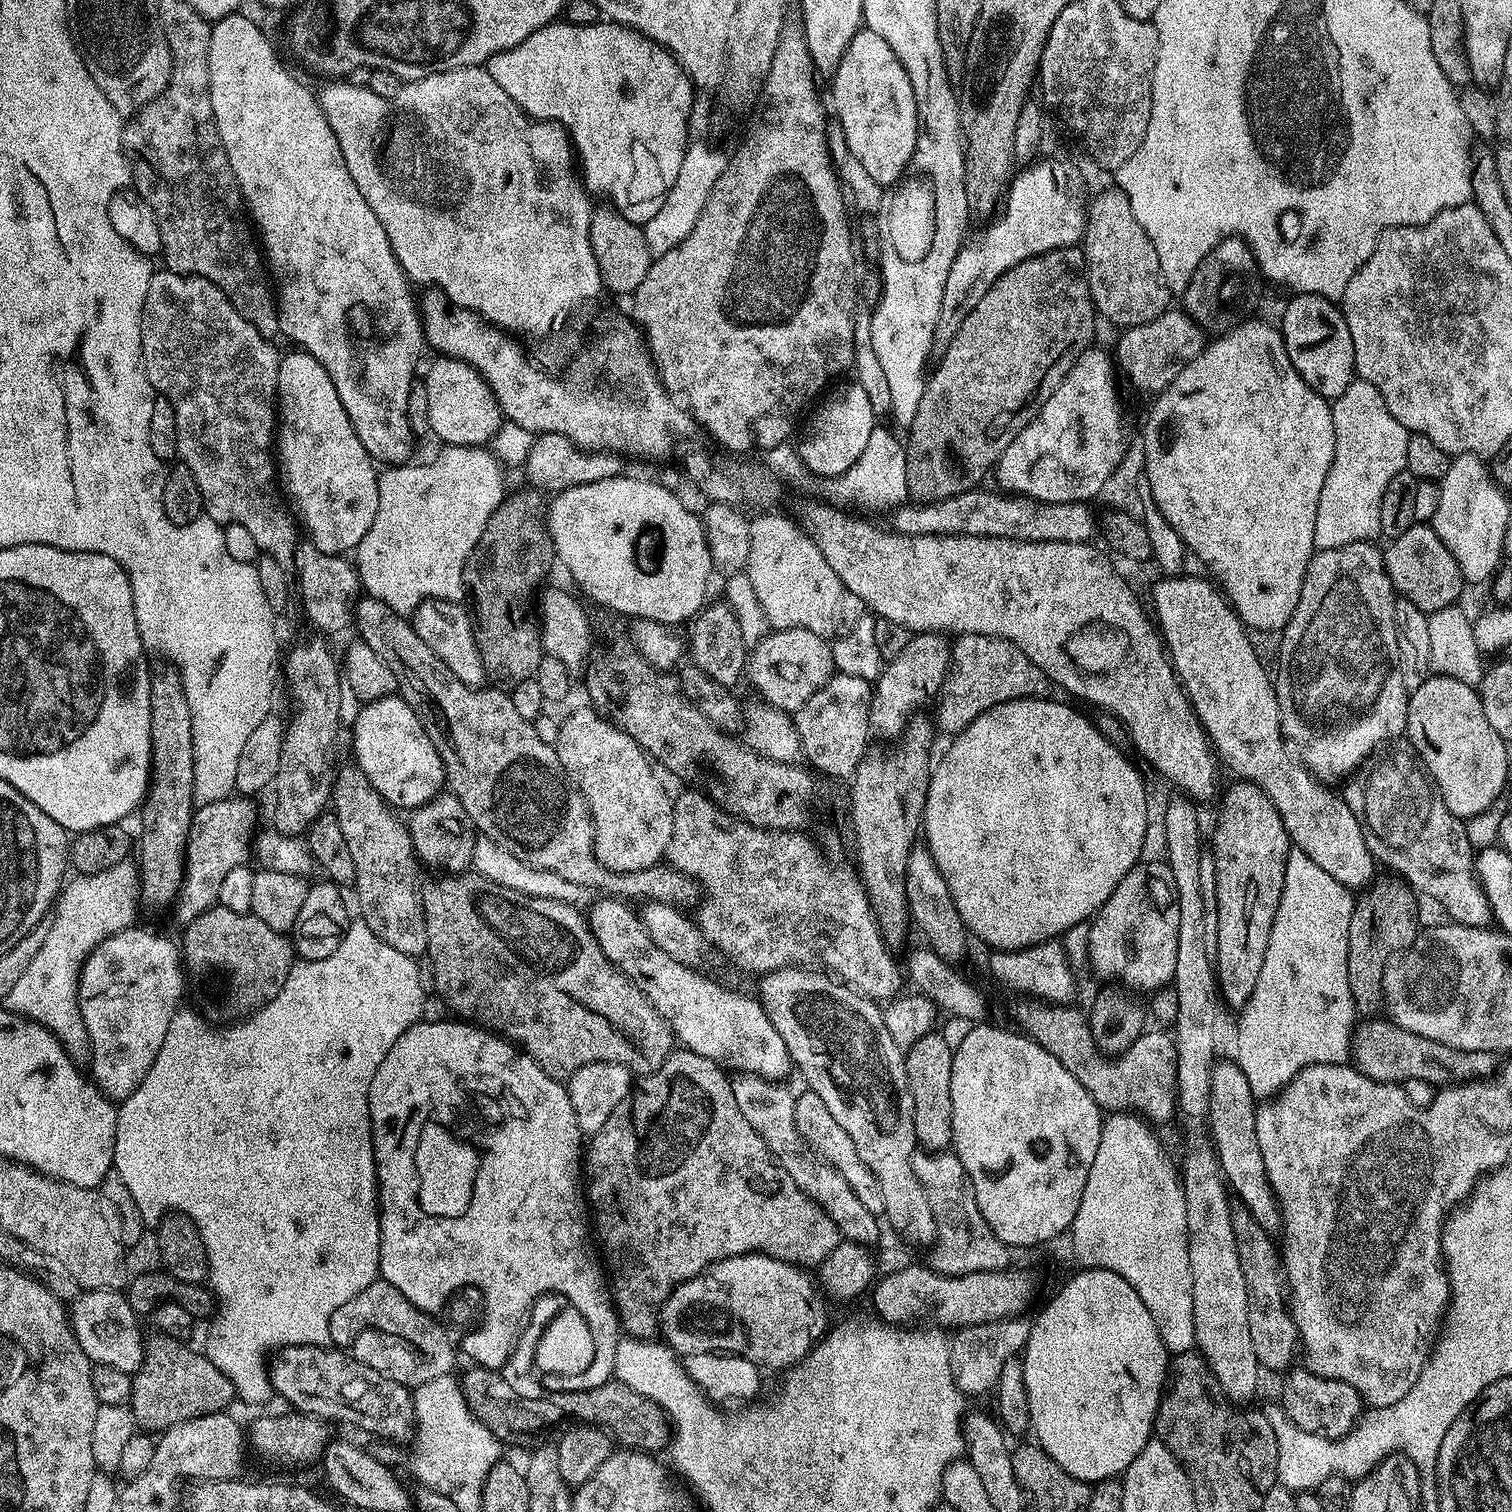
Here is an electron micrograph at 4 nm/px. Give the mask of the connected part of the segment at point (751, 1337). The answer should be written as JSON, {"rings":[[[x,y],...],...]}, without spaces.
{"rings":[[[759,1254],[731,1256],[678,1285],[664,1299],[658,1328],[662,1336],[664,1332],[663,1339],[668,1347],[681,1357],[719,1352],[741,1356],[764,1370],[784,1370],[797,1363],[825,1335],[829,1324],[828,1308],[824,1300],[825,1293],[818,1287],[811,1271]]]}

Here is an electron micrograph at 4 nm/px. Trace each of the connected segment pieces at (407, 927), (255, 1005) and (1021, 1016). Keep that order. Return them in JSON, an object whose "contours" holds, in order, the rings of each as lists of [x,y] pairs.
{"contours":[[[[348,762],[345,768],[335,769],[330,808],[342,830],[342,838],[346,840],[350,858],[354,862],[354,874],[356,875],[354,891],[356,891],[356,900],[360,903],[361,913],[359,912],[359,915],[364,924],[370,926],[370,930],[374,930],[374,934],[379,940],[386,942],[386,946],[394,946],[394,950],[413,958],[423,957],[428,950],[424,902],[421,889],[419,887],[416,889],[418,861],[412,850],[412,839],[405,821],[396,817],[399,815],[372,789],[372,784],[366,778],[364,771],[357,768],[352,762]]],[[[221,906],[208,908],[193,920],[187,921],[182,940],[182,967],[190,981],[190,988],[196,991],[196,1000],[200,1003],[199,1011],[205,1020],[216,1026],[228,1026],[239,1022],[263,1008],[265,1004],[282,990],[288,972],[294,963],[294,949],[291,939],[283,932],[270,930],[251,914],[234,913]]],[[[1035,998],[1017,1000],[1020,1001],[1012,1008],[1012,1016],[1016,1019],[1017,1024],[1015,1024],[1015,1027],[1023,1035],[1033,1040],[1035,1044],[1042,1046],[1042,1050],[1054,1054],[1054,1058],[1058,1058],[1058,1062],[1062,1062],[1062,1066],[1066,1066],[1066,1070],[1070,1070],[1070,1074],[1074,1074],[1074,1078],[1078,1078],[1078,1082],[1082,1082],[1082,1086],[1086,1086],[1090,1098],[1094,1098],[1094,1102],[1105,1113],[1138,1110],[1139,1115],[1153,1125],[1164,1124],[1172,1115],[1174,1117],[1177,1115],[1176,1045],[1173,1037],[1169,1033],[1168,1036],[1164,1033],[1167,1031],[1156,1030],[1160,1032],[1152,1032],[1152,1030],[1145,1030],[1136,1039],[1134,1046],[1126,1049],[1121,1056],[1105,1056],[1090,1034],[1087,1015],[1083,1011],[1079,1012],[1076,1006],[1072,1004],[1049,1004]]]]}

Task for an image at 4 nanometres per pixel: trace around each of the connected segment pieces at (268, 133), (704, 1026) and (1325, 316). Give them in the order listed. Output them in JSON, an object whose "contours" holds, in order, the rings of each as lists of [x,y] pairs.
{"contours":[[[[233,14],[231,16],[223,16],[220,20],[212,24],[212,33],[210,34],[210,100],[213,102],[214,122],[217,124],[218,137],[221,138],[222,146],[225,147],[226,158],[228,158],[230,162],[230,170],[233,171],[237,186],[240,188],[247,215],[250,217],[251,223],[258,233],[258,240],[262,245],[262,252],[266,257],[266,264],[270,269],[271,279],[274,281],[274,296],[278,301],[280,332],[283,333],[284,336],[285,334],[288,335],[289,338],[296,343],[293,345],[295,345],[297,349],[309,352],[311,356],[318,358],[318,362],[322,362],[322,366],[326,366],[326,374],[330,374],[330,378],[334,382],[334,390],[338,390],[338,398],[342,398],[342,406],[346,410],[346,414],[350,418],[350,422],[354,426],[354,430],[358,434],[362,446],[366,446],[366,450],[372,455],[373,461],[379,462],[384,466],[407,464],[413,459],[412,444],[414,445],[414,437],[412,434],[412,427],[408,421],[408,415],[406,414],[406,402],[410,398],[410,390],[414,383],[412,371],[416,368],[416,359],[419,358],[420,351],[425,351],[426,348],[424,326],[420,319],[418,304],[414,296],[412,300],[412,291],[414,291],[413,285],[410,283],[408,277],[404,275],[404,270],[399,264],[398,258],[394,258],[394,250],[390,250],[390,238],[386,238],[386,230],[382,230],[382,222],[378,222],[378,217],[374,214],[374,210],[370,210],[370,205],[366,203],[366,198],[362,198],[362,194],[358,191],[358,186],[354,186],[354,178],[350,178],[350,170],[346,170],[346,162],[342,158],[342,150],[338,146],[338,140],[334,138],[334,132],[330,130],[330,124],[326,122],[326,118],[322,114],[317,95],[314,92],[311,93],[302,81],[295,80],[295,78],[288,73],[287,66],[276,57],[276,48],[268,41],[267,34],[264,33],[250,17],[244,15],[245,14]]],[[[600,898],[592,909],[587,909],[586,919],[592,936],[598,942],[602,954],[611,964],[615,964],[629,980],[642,990],[642,994],[652,1003],[654,1010],[672,1029],[672,1035],[680,1040],[685,1049],[694,1054],[702,1054],[725,1069],[735,1070],[737,1073],[749,1072],[767,1080],[783,1081],[784,1075],[793,1071],[792,1056],[786,1050],[786,1042],[782,1042],[782,1034],[774,1030],[770,1018],[764,1013],[763,1005],[757,999],[750,1000],[738,992],[731,992],[723,988],[716,980],[701,973],[695,968],[687,968],[684,964],[674,962],[666,950],[658,950],[658,946],[646,934],[643,922],[635,911],[631,912],[629,905],[619,898]]],[[[1299,293],[1291,297],[1289,318],[1286,325],[1287,350],[1290,359],[1296,363],[1314,390],[1323,396],[1335,398],[1358,379],[1354,334],[1350,334],[1350,322],[1342,310],[1339,300],[1321,294]]]]}

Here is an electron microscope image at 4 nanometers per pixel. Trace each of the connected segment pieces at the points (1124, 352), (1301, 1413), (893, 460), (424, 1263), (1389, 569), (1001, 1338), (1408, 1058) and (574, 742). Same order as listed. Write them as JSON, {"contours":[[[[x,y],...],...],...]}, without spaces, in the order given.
{"contours":[[[[1169,307],[1158,318],[1142,326],[1125,329],[1116,344],[1114,364],[1140,392],[1159,394],[1169,388],[1178,374],[1206,347],[1206,333],[1187,312]]],[[[1307,1366],[1293,1367],[1284,1378],[1278,1403],[1284,1413],[1302,1430],[1306,1430],[1310,1434],[1326,1436],[1329,1440],[1339,1440],[1360,1419],[1362,1401],[1358,1390],[1354,1390],[1354,1386],[1346,1386],[1346,1382],[1322,1378],[1318,1374],[1314,1374]]],[[[877,426],[866,442],[866,450],[858,454],[858,462],[841,476],[831,481],[832,488],[844,500],[861,504],[864,508],[889,508],[894,510],[909,499],[906,486],[905,445],[896,441],[884,426]]],[[[445,1018],[438,1022],[424,1020],[408,1027],[400,1035],[398,1042],[390,1046],[390,1054],[382,1058],[382,1066],[378,1066],[370,1082],[368,1109],[372,1123],[372,1149],[376,1159],[380,1210],[379,1275],[399,1293],[406,1292],[416,1304],[423,1305],[424,1308],[435,1308],[436,1304],[440,1304],[440,1300],[444,1300],[444,1292],[448,1292],[452,1284],[464,1284],[464,1280],[480,1284],[480,1288],[484,1288],[488,1296],[488,1324],[484,1324],[484,1332],[476,1332],[476,1336],[468,1340],[467,1347],[462,1352],[465,1357],[472,1359],[469,1361],[473,1365],[493,1370],[500,1370],[511,1354],[521,1312],[528,1300],[531,1300],[532,1292],[540,1292],[544,1288],[568,1292],[568,1296],[572,1296],[572,1300],[576,1300],[576,1304],[584,1308],[584,1316],[587,1317],[588,1324],[592,1324],[592,1332],[596,1332],[596,1368],[600,1368],[600,1380],[605,1384],[607,1380],[613,1379],[614,1353],[618,1351],[622,1329],[597,1249],[588,1245],[590,1220],[586,1215],[586,1196],[582,1191],[582,1133],[574,1118],[574,1106],[570,1106],[567,1087],[561,1081],[550,1078],[550,1074],[546,1074],[546,1070],[542,1070],[538,1062],[531,1060],[515,1044],[509,1044],[504,1037],[489,1032],[486,1028],[471,1022],[461,1022],[456,1018]]],[[[1413,522],[1410,526],[1406,526],[1406,530],[1398,530],[1398,534],[1387,537],[1383,541],[1385,544],[1379,545],[1378,555],[1382,574],[1390,582],[1390,586],[1396,592],[1397,597],[1410,602],[1418,602],[1418,606],[1431,610],[1454,599],[1457,595],[1456,587],[1461,587],[1462,581],[1458,566],[1454,562],[1454,558],[1450,558],[1446,546],[1442,546],[1442,542],[1438,542],[1438,538],[1427,523],[1420,523]]],[[[1009,1318],[995,1320],[989,1324],[975,1324],[969,1328],[961,1328],[951,1337],[948,1346],[948,1372],[952,1376],[955,1391],[961,1394],[976,1396],[979,1392],[991,1393],[998,1382],[998,1374],[1002,1374],[1002,1366],[1006,1361],[1013,1359],[1023,1349],[1028,1340],[1029,1321],[1024,1318]]],[[[1357,1014],[1352,1016],[1344,1023],[1344,1056],[1350,1066],[1354,1066],[1358,1070],[1362,1070],[1362,1074],[1370,1074],[1374,1078],[1386,1078],[1387,1080],[1393,1080],[1399,1084],[1407,1084],[1411,1079],[1421,1079],[1422,1082],[1431,1084],[1436,1090],[1462,1084],[1470,1083],[1472,1081],[1484,1081],[1488,1082],[1495,1078],[1500,1071],[1500,1066],[1502,1063],[1502,1052],[1498,1048],[1455,1048],[1449,1044],[1443,1044],[1442,1042],[1434,1042],[1430,1038],[1422,1038],[1418,1034],[1410,1034],[1406,1030],[1402,1030],[1396,1024],[1391,1024],[1388,1019],[1380,1016],[1373,1015],[1361,1015]]],[[[585,706],[585,708],[578,709],[577,712],[570,713],[568,717],[563,717],[560,724],[560,733],[554,747],[560,759],[560,765],[564,767],[564,772],[568,775],[569,780],[572,781],[576,791],[583,796],[584,803],[587,804],[588,811],[592,814],[592,829],[596,832],[594,834],[594,854],[598,858],[598,862],[604,868],[611,870],[611,872],[637,872],[638,870],[657,867],[665,859],[670,846],[670,834],[674,830],[674,814],[672,813],[674,800],[671,795],[668,797],[668,792],[664,789],[663,782],[656,777],[655,770],[657,771],[657,769],[654,767],[648,753],[636,745],[634,738],[630,738],[630,734],[626,734],[623,730],[617,728],[611,720],[599,714],[591,706]]]]}

